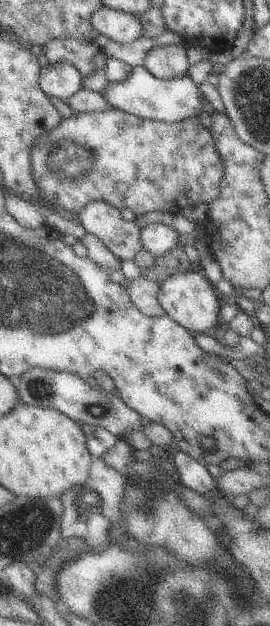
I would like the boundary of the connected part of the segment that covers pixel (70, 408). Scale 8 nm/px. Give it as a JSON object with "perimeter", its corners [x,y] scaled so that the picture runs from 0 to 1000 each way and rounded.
{"perimeter":[[[156,586],[104,589],[74,602],[63,628],[74,642],[104,649],[141,649],[219,655],[285,676],[307,679],[370,681],[433,696],[441,701],[481,690],[526,688],[526,665],[489,655],[452,639],[452,634],[385,621],[341,620],[311,604],[274,596],[226,596]]]}

